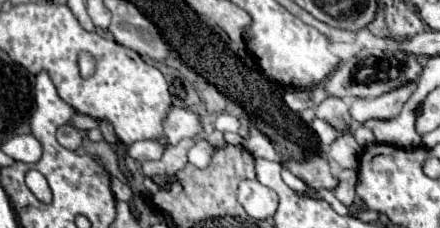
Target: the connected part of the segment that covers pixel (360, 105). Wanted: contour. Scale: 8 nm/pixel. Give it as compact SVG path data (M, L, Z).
M408 81L402 87L388 91L380 97L374 99L354 99L350 105L350 115L356 121L366 121L366 119L392 119L400 113L404 103L410 99L414 93L418 81Z

